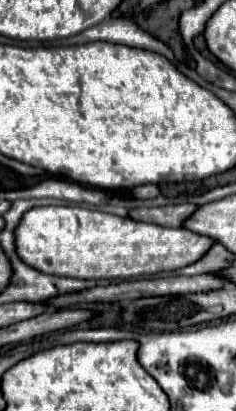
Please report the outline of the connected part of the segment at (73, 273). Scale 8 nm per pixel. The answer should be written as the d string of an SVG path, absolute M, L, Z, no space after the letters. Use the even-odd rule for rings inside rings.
M42 206L28 210L16 226L16 252L24 264L52 276L88 278L88 280L126 280L150 276L156 272L172 272L182 266L194 264L214 244L212 238L198 236L186 228L164 228L158 224L136 222L98 210L70 208L70 206Z

